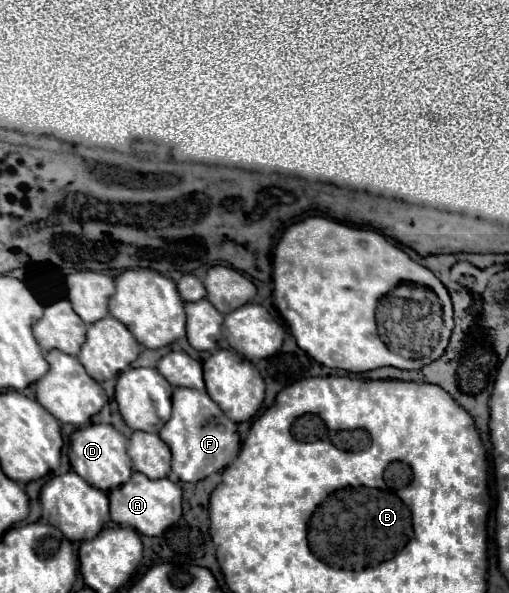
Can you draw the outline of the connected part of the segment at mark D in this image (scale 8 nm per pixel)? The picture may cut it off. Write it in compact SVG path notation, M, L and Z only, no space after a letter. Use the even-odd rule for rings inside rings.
M90 424L86 428L78 428L70 436L68 458L72 470L78 472L78 476L82 476L90 486L104 492L126 484L126 480L132 476L132 460L126 452L126 438L112 424Z

